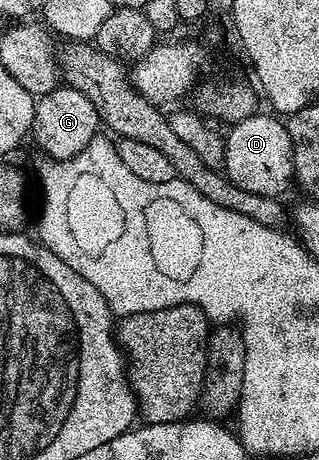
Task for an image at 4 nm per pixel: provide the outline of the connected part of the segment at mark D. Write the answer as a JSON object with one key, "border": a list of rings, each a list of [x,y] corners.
{"border":[[[258,113],[247,117],[243,121],[232,124],[225,135],[225,158],[223,160],[223,173],[239,189],[247,193],[259,193],[260,195],[284,196],[289,183],[294,182],[293,173],[293,146],[289,136],[289,128],[276,114]]]}

